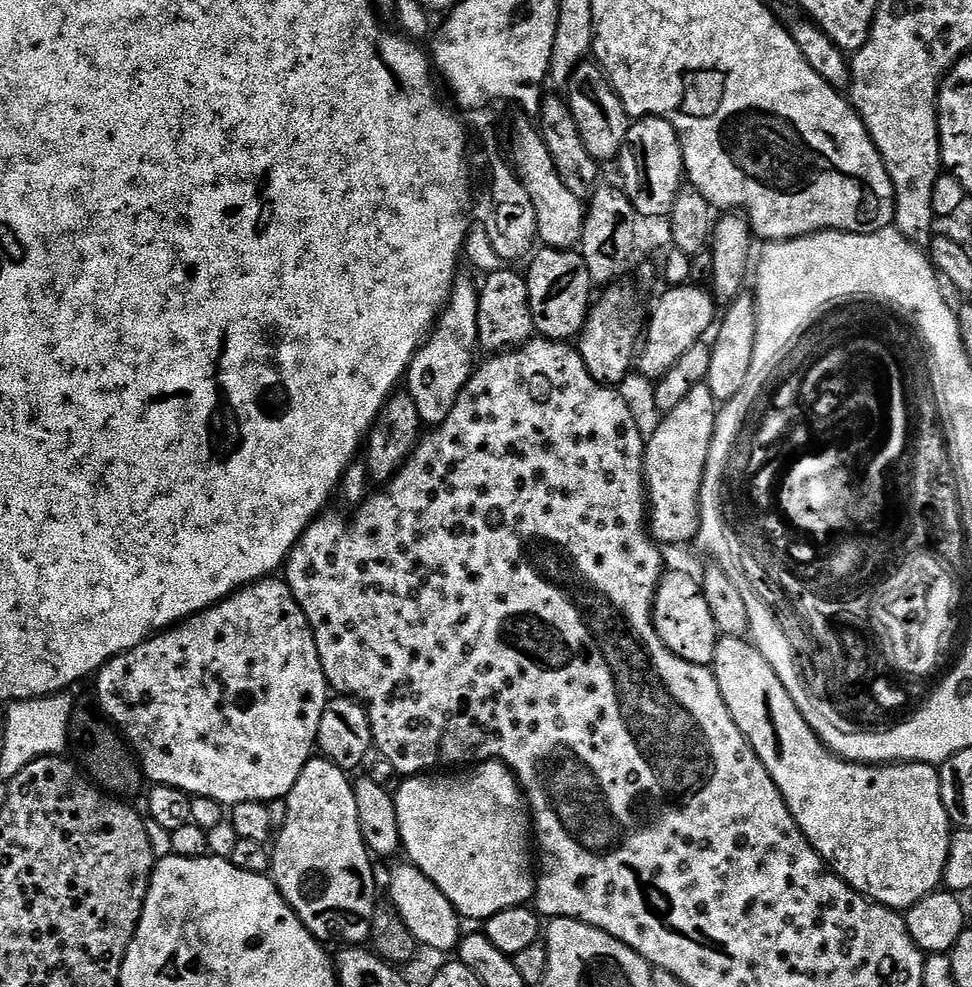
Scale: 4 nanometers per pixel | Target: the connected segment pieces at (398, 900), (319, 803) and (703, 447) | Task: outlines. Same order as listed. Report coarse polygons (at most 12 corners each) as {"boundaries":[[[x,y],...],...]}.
{"boundaries":[[[403,863],[390,903],[417,945],[451,953],[462,920],[442,890]],[[306,762],[270,876],[306,930],[371,941],[378,896],[349,773]],[[705,382],[644,446],[650,531],[700,535],[718,401]]]}

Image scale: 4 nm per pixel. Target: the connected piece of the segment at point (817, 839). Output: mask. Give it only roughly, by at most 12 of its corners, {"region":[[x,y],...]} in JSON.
{"region":[[755,644],[710,667],[813,853],[907,910],[954,825],[933,765],[858,764]]}

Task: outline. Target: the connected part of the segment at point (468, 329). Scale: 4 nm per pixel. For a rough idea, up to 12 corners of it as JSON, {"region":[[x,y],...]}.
{"region":[[477,281],[452,295],[406,373],[425,425],[448,417],[478,353]]}

